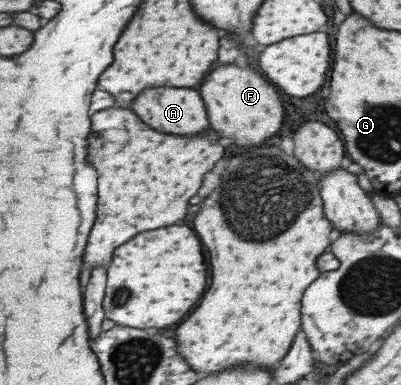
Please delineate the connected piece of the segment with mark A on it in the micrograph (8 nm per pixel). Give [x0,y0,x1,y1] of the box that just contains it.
[132,88,210,136]

